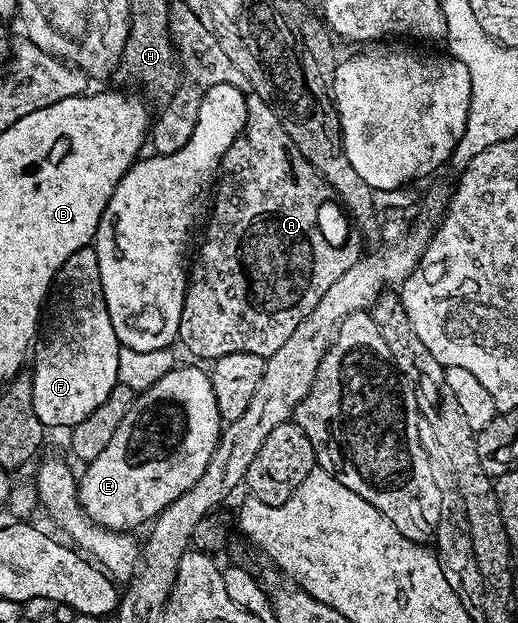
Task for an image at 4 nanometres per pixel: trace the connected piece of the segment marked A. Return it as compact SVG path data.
M171 16L169 31L183 68L182 80L191 85L187 93L205 95L209 87L229 83L247 96L247 122L233 147L229 147L223 157L217 177L217 192L213 197L215 210L211 213L203 246L195 257L195 266L192 264L189 269L177 341L193 356L204 357L207 363L234 353L248 353L266 359L280 349L293 331L297 331L297 323L301 323L301 319L321 303L321 295L325 295L325 291L329 291L329 287L333 287L333 283L337 283L337 279L341 279L341 275L359 261L364 252L364 242L329 183L315 179L311 186L303 185L303 176L309 173L309 169L297 151L297 143L289 139L278 112L255 93L249 79L233 67L229 55L221 51L221 43L217 43L213 31L205 27L201 19L182 16Z

